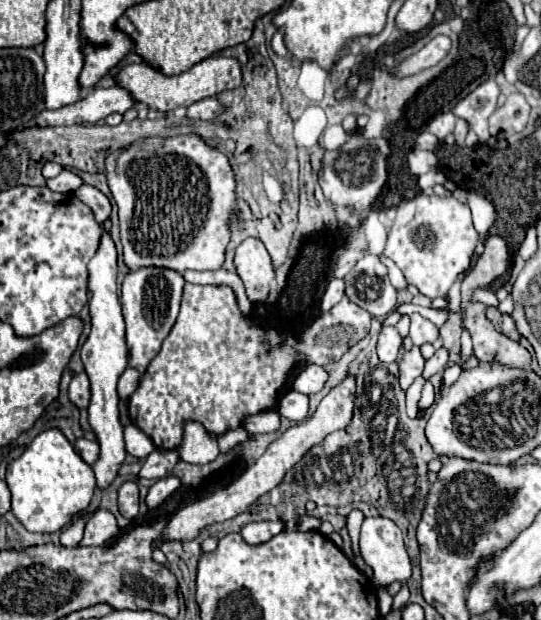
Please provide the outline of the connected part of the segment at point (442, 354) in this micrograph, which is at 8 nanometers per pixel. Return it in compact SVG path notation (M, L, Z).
M439 349L435 351L435 355L431 359L425 361L425 369L423 369L423 377L425 379L431 379L435 373L443 371L447 365L447 351L445 349Z

